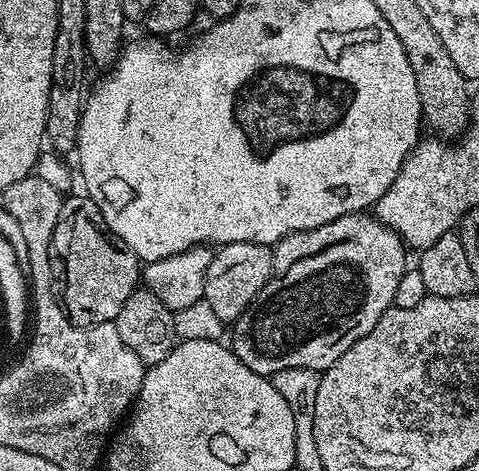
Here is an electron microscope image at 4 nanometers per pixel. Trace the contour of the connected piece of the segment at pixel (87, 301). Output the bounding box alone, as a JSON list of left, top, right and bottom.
[60,197,140,327]

